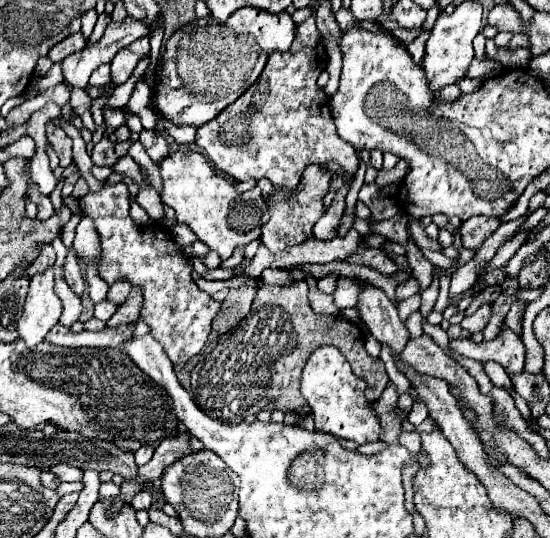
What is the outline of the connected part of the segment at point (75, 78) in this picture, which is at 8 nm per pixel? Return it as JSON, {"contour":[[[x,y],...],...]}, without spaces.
{"contour":[[[126,18],[124,22],[114,22],[110,20],[106,26],[104,36],[96,42],[86,46],[84,50],[68,56],[62,60],[62,70],[64,70],[64,80],[70,86],[76,88],[86,88],[90,74],[100,66],[112,62],[116,52],[128,44],[132,44],[138,38],[150,36],[150,26],[144,20],[134,20]]]}

